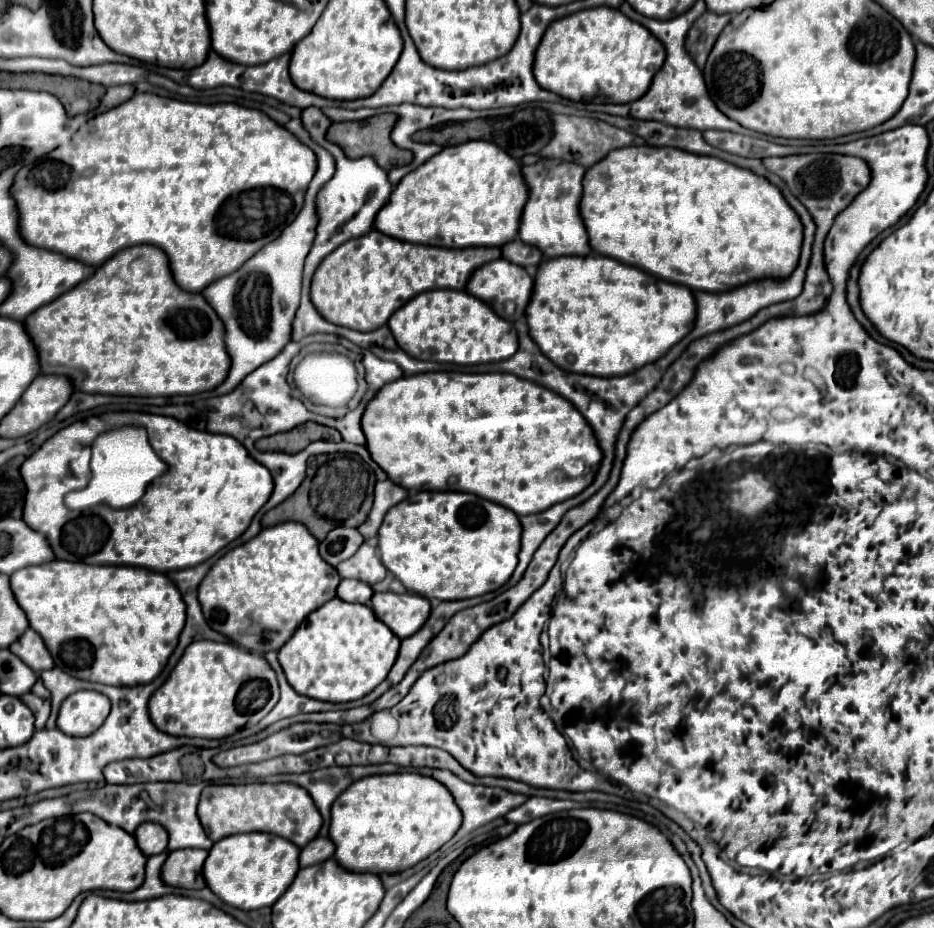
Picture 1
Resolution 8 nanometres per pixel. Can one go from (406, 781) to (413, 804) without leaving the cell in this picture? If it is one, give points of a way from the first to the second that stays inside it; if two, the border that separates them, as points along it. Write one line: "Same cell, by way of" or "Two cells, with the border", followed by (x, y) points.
Same cell, by way of (407, 794)

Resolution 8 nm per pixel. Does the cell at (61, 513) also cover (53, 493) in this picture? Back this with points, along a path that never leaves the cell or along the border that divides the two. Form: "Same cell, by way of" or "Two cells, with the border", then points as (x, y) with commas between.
Same cell, by way of (52, 513)

